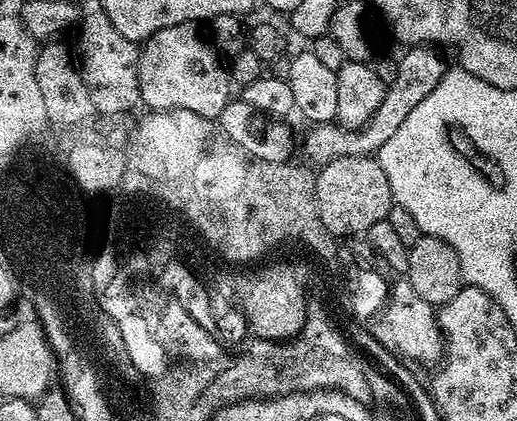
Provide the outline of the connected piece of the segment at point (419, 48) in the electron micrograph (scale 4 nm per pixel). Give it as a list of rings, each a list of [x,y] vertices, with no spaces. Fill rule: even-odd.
[[[415,45],[406,50],[404,57],[397,60],[397,75],[393,83],[387,86],[385,95],[381,99],[381,107],[373,113],[369,123],[362,129],[345,129],[338,123],[319,123],[301,137],[301,149],[303,145],[303,157],[308,161],[306,164],[311,167],[322,167],[328,165],[333,159],[338,157],[369,157],[378,154],[389,139],[393,139],[393,134],[397,132],[397,127],[405,123],[405,115],[417,107],[417,103],[422,103],[441,83],[441,79],[446,75],[449,65],[443,62],[444,54],[438,48],[429,45]]]

